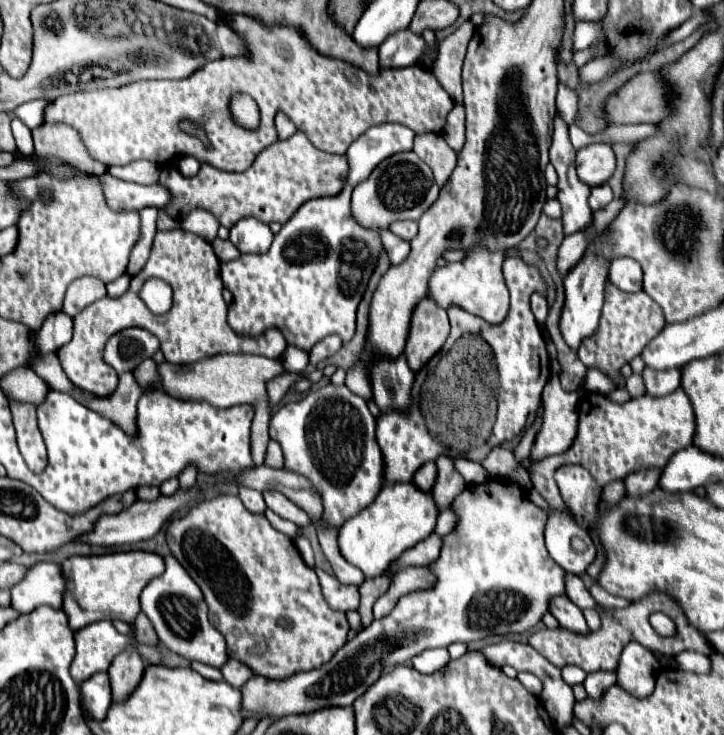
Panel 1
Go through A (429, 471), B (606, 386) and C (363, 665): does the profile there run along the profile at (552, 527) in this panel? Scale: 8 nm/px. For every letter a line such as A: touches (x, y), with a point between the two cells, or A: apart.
A: apart
B: apart
C: touches (543, 532)

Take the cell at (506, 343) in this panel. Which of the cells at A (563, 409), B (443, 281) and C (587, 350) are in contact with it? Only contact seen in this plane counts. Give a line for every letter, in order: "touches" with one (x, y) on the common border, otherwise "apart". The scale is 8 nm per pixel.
A: touches (543, 390)
B: touches (480, 316)
C: apart

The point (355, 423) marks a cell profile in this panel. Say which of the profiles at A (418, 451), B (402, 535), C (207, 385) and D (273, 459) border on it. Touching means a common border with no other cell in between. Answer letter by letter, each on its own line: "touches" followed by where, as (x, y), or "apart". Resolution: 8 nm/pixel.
A: touches (380, 451)
B: touches (363, 508)
C: touches (269, 426)
D: touches (281, 449)

